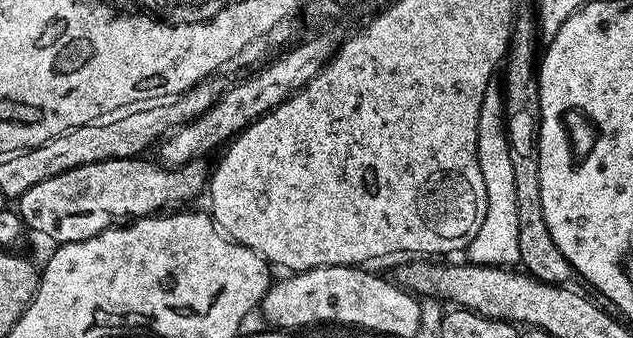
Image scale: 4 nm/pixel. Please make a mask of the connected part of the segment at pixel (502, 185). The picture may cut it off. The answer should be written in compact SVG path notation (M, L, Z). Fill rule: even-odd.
M491 87L486 92L480 107L478 162L480 175L484 175L486 214L478 224L472 243L465 247L465 260L471 265L517 266L520 262L520 226L516 216L516 183L512 172L512 158L508 155L504 93L498 87Z

